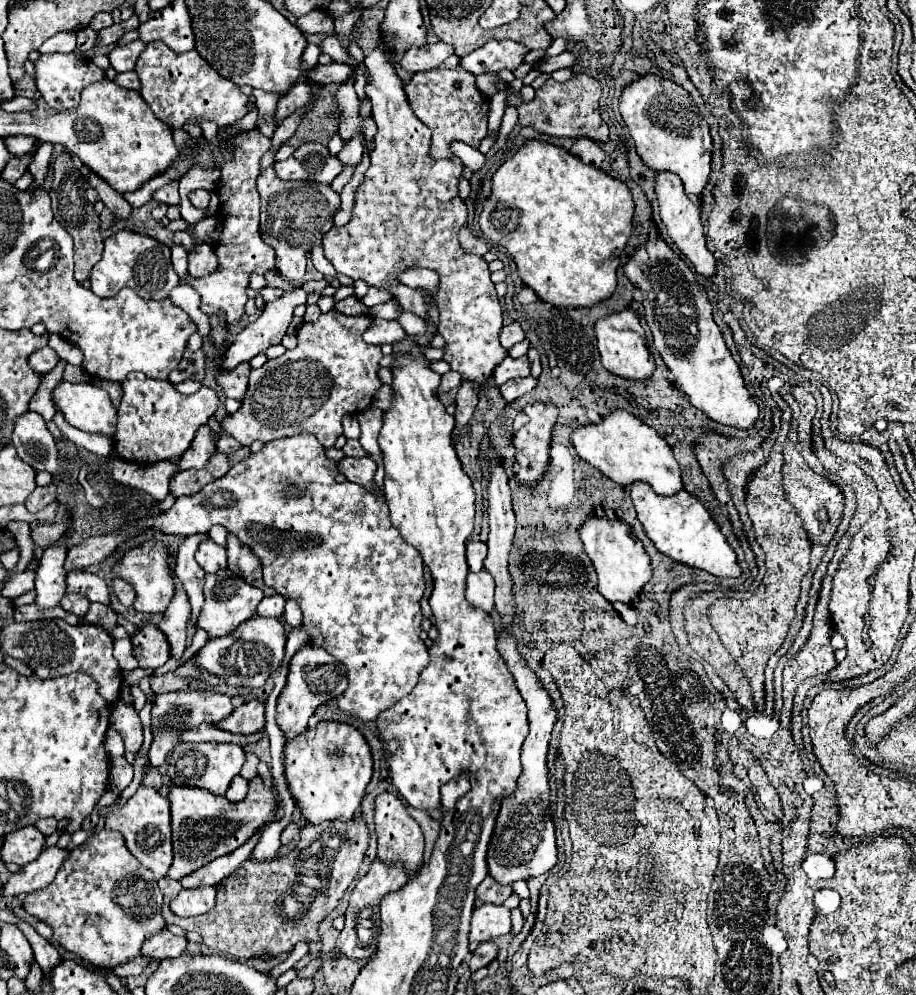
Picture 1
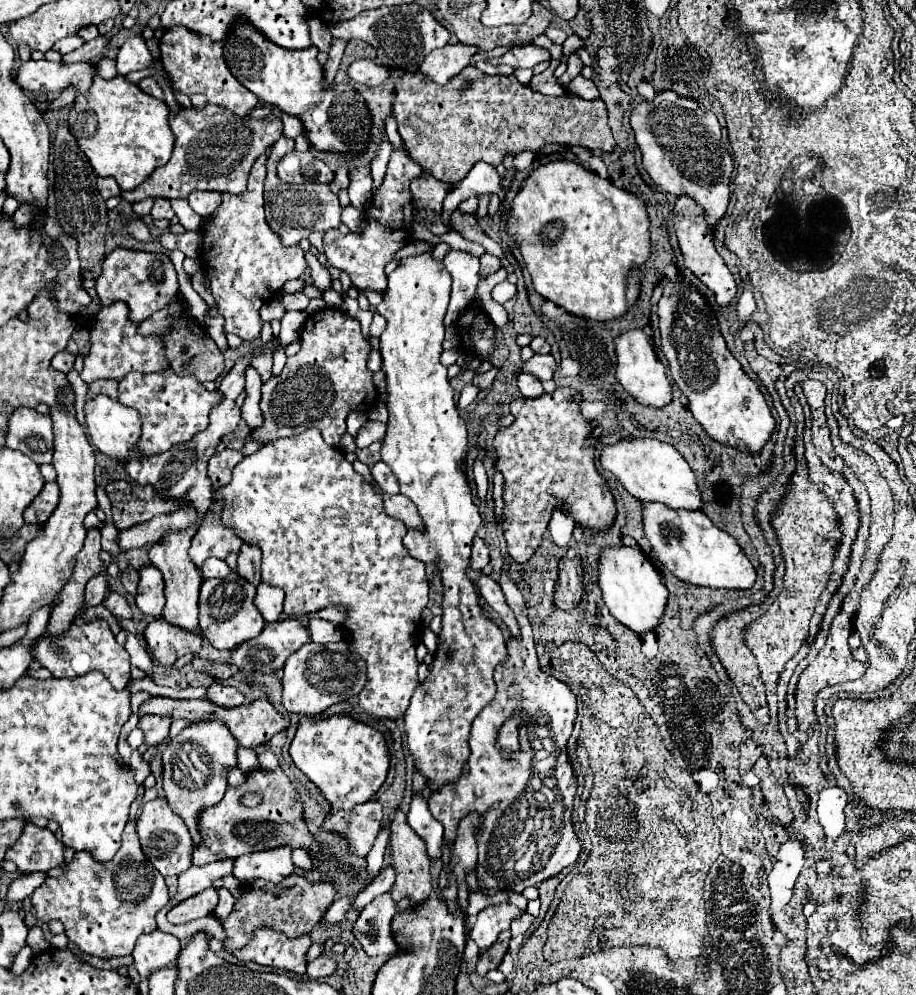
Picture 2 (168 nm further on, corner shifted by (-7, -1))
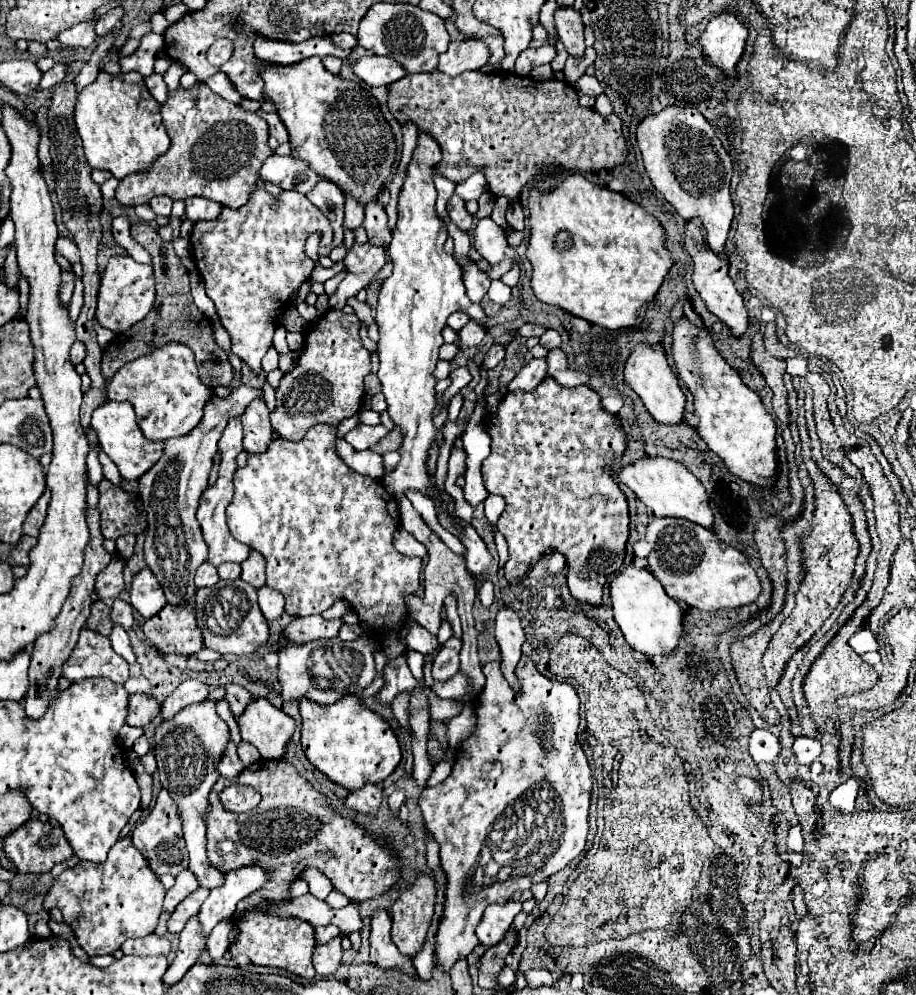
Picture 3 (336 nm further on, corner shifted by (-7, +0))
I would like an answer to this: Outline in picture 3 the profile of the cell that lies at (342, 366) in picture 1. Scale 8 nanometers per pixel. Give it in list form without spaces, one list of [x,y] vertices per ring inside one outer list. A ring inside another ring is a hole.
[[[328,310],[306,334],[306,348],[294,370],[282,376],[276,390],[278,406],[270,414],[272,428],[286,440],[300,440],[318,422],[338,426],[344,418],[358,414],[364,396],[364,376],[370,372],[370,352],[360,338],[356,314]]]

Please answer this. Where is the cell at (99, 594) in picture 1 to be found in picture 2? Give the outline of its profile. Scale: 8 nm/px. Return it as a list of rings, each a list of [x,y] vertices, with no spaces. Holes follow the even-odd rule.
[[[110,591],[102,605],[104,605],[108,611],[112,611],[116,617],[122,617],[122,619],[130,619],[130,617],[132,617],[132,611],[130,611],[126,599],[124,599],[120,593],[116,593],[116,591]]]

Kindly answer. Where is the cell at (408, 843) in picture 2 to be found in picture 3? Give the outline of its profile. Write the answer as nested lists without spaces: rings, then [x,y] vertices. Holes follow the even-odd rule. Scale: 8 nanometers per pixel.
[[[418,876],[416,884],[406,890],[392,906],[392,940],[402,954],[414,958],[424,946],[428,924],[434,916],[434,880],[428,876]]]

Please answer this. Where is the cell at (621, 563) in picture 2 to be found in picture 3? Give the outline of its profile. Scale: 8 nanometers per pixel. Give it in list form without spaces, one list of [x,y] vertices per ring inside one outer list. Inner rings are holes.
[[[636,566],[624,568],[620,574],[612,578],[610,594],[612,594],[614,620],[620,626],[626,642],[636,652],[642,652],[648,658],[674,654],[678,640],[682,636],[684,610],[680,608],[678,602],[666,596],[662,584],[648,570],[636,568]]]

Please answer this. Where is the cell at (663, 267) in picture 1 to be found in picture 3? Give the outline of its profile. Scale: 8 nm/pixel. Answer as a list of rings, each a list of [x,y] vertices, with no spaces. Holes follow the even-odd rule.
[[[686,318],[678,320],[672,332],[672,354],[678,378],[694,394],[694,414],[698,416],[698,434],[726,464],[728,472],[760,488],[776,486],[776,424],[766,412],[760,396],[752,392],[716,352],[708,330],[692,326]]]

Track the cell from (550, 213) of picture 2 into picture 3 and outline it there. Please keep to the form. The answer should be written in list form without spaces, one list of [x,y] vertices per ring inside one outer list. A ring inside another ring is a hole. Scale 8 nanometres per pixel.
[[[570,174],[550,194],[530,192],[530,224],[532,234],[526,258],[532,264],[532,292],[544,302],[558,306],[578,318],[598,324],[608,330],[636,328],[640,314],[648,302],[654,302],[666,274],[674,260],[666,248],[666,234],[660,222],[642,206],[630,202],[626,196],[598,188],[580,174]]]

